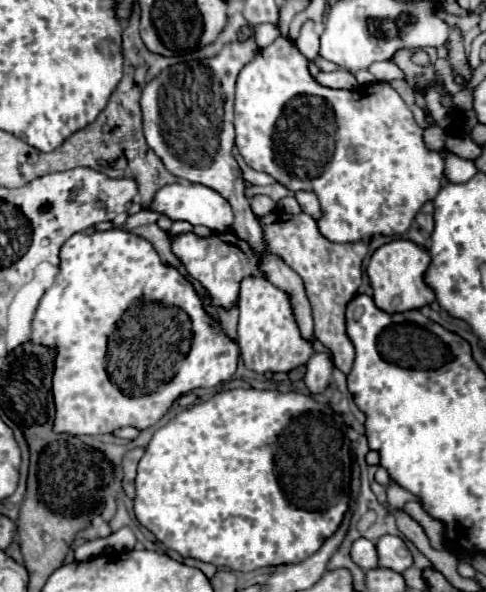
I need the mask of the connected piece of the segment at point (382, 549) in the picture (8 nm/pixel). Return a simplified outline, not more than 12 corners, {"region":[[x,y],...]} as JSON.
{"region":[[397,535],[377,541],[379,567],[403,573],[413,565]]}

